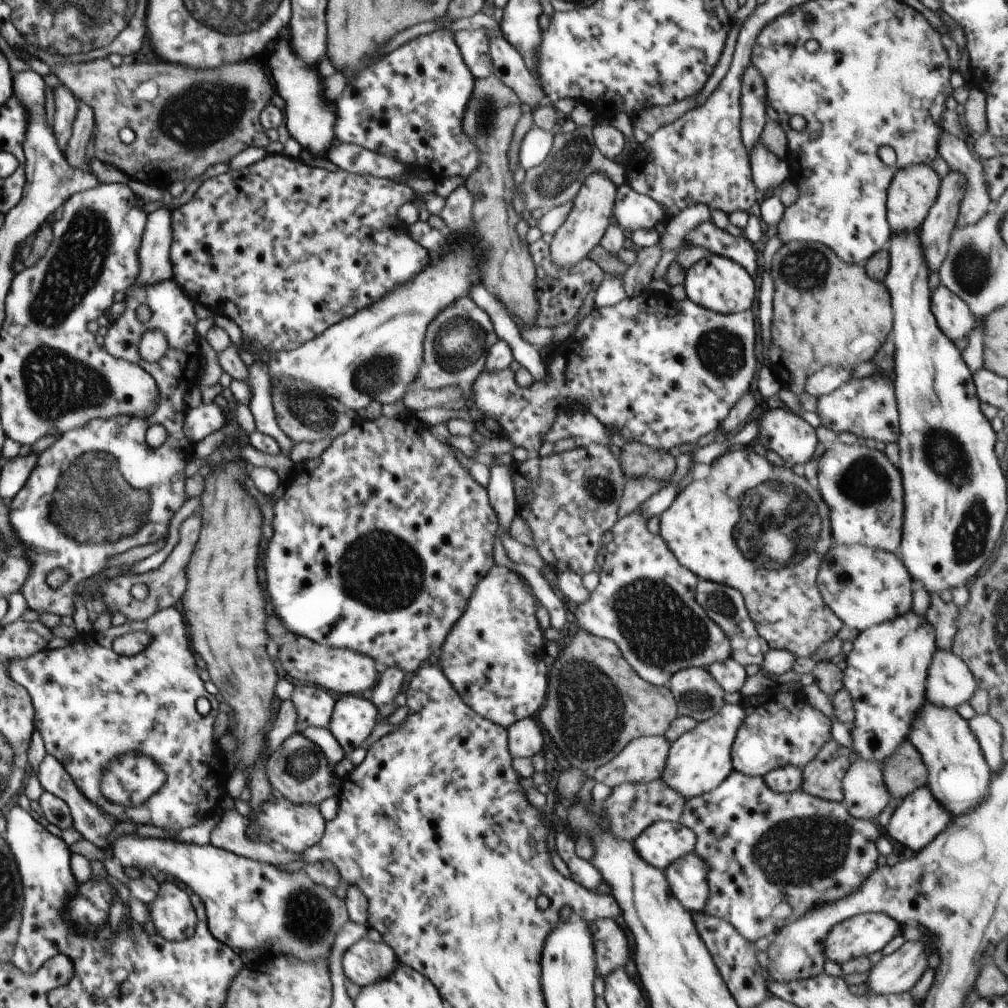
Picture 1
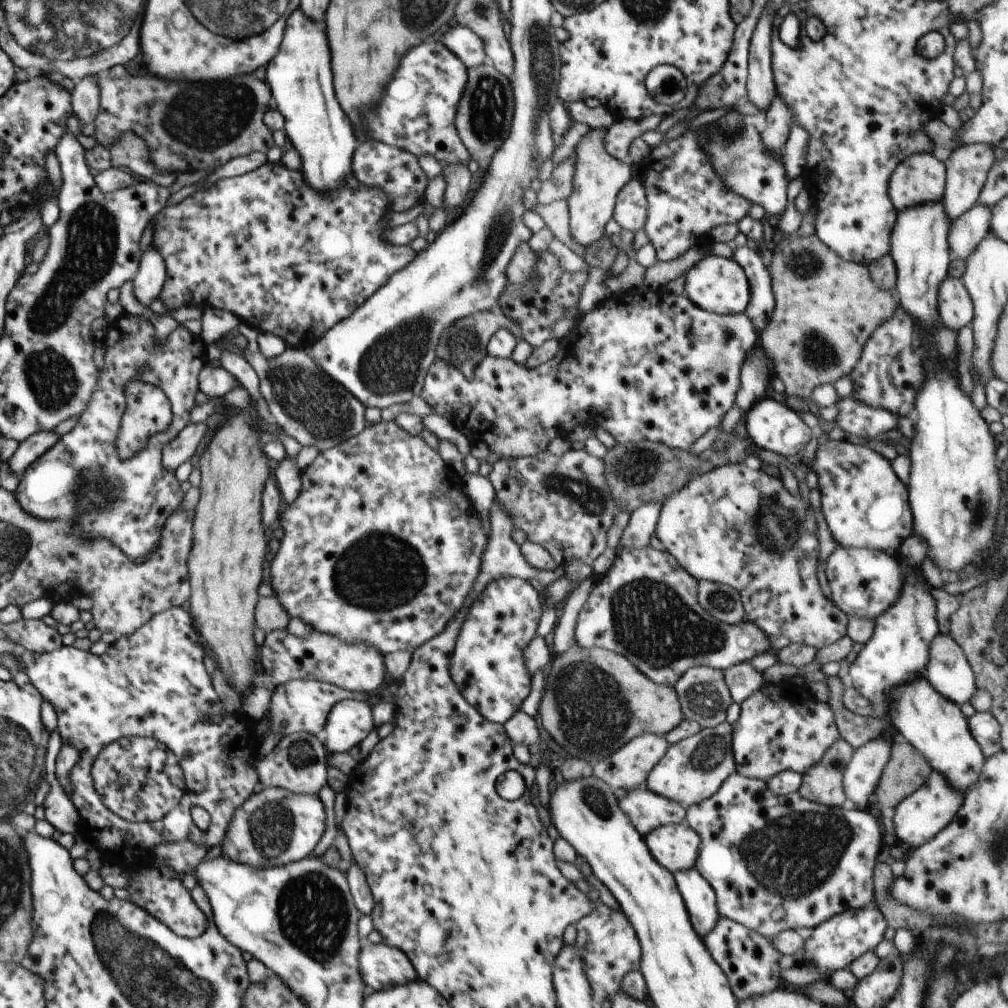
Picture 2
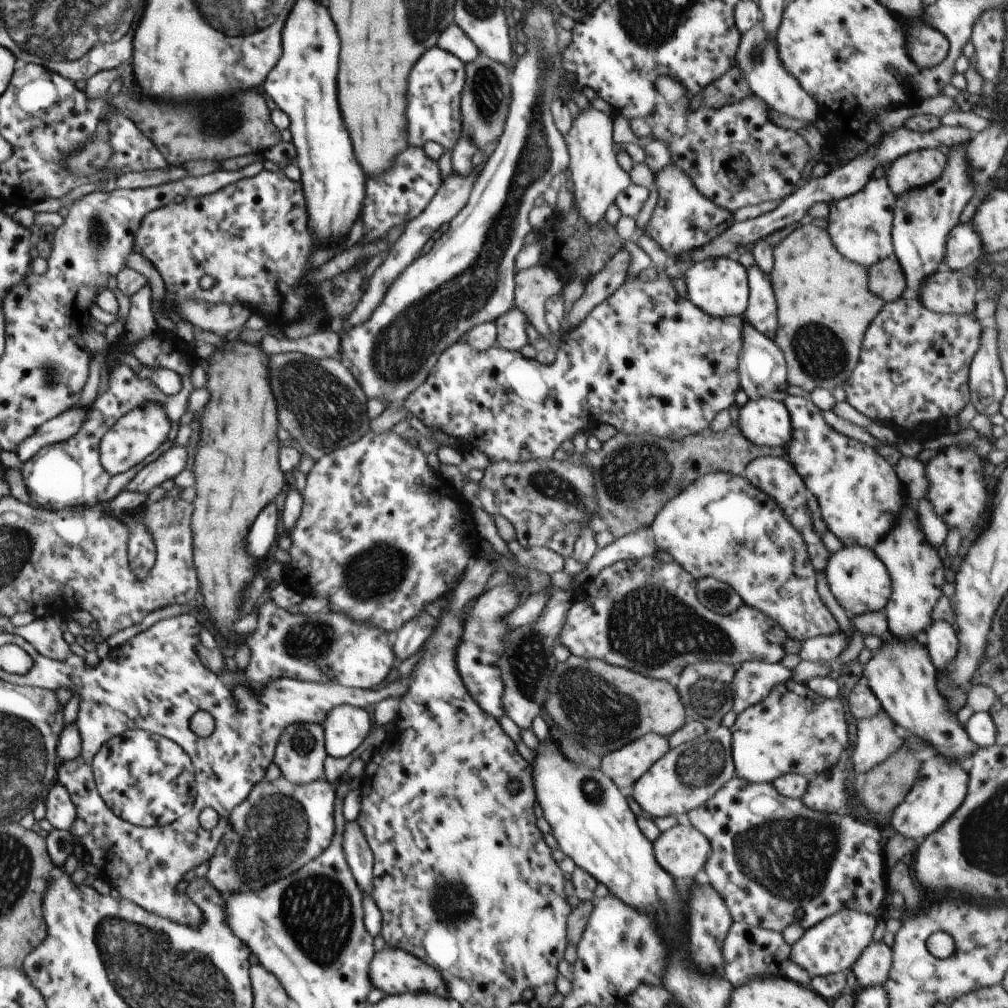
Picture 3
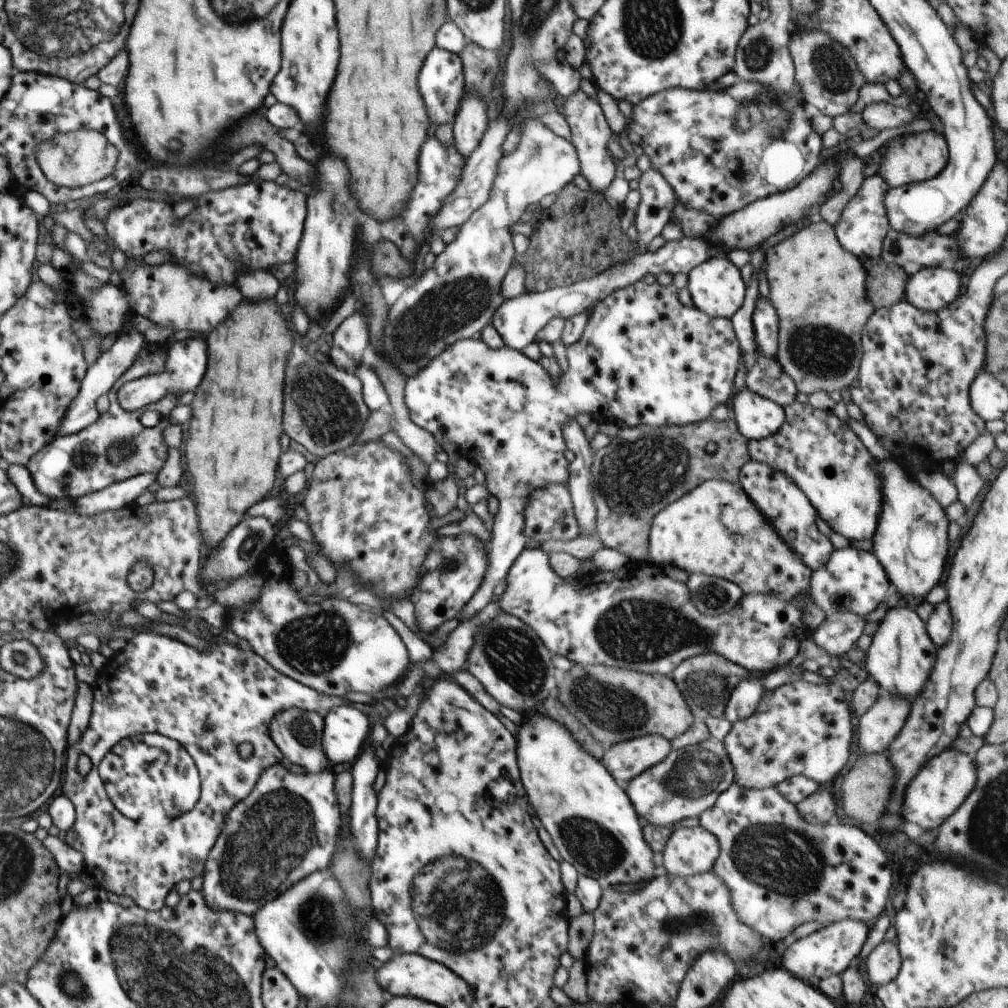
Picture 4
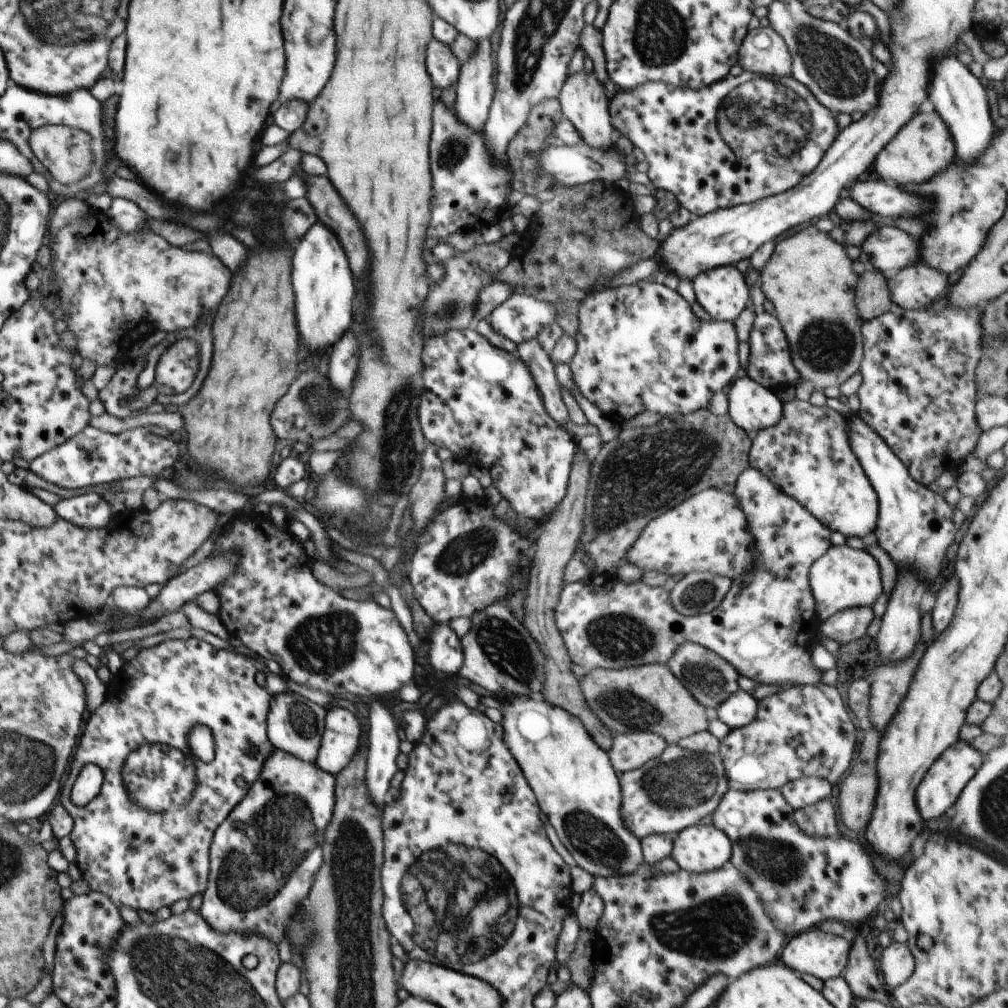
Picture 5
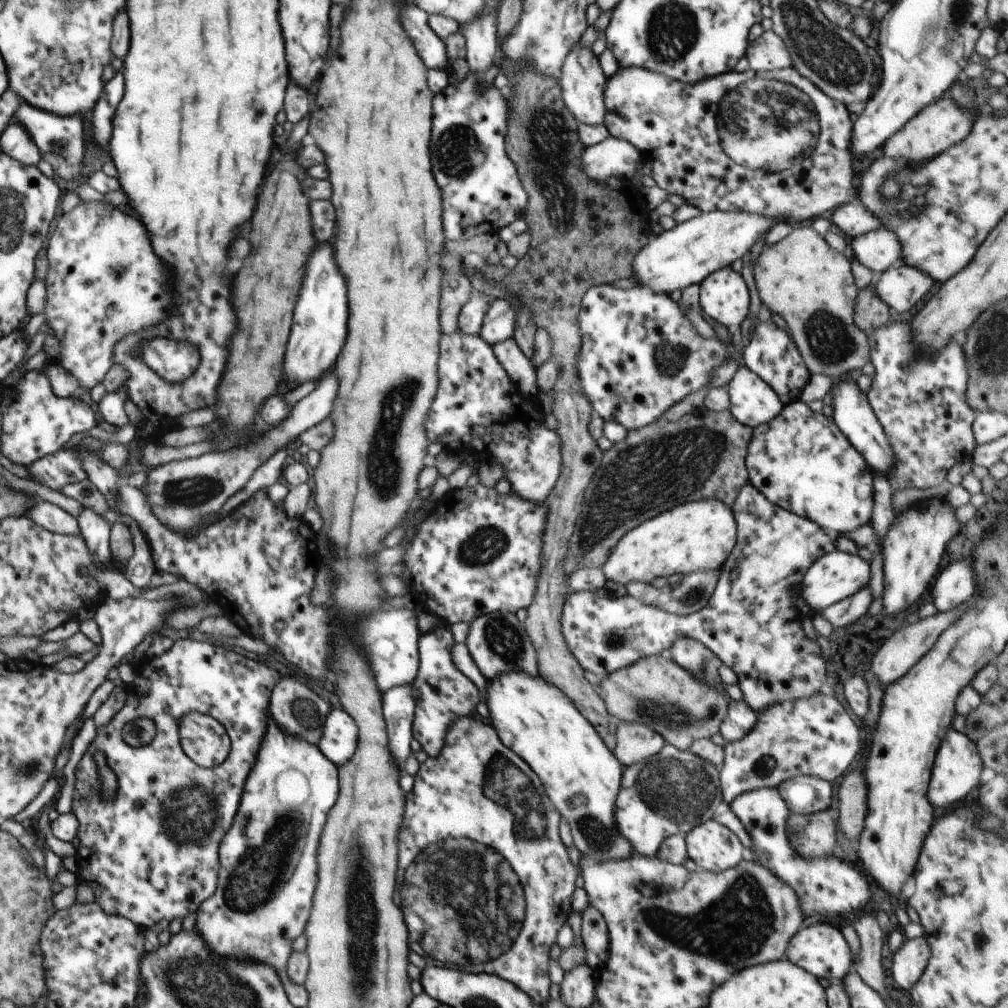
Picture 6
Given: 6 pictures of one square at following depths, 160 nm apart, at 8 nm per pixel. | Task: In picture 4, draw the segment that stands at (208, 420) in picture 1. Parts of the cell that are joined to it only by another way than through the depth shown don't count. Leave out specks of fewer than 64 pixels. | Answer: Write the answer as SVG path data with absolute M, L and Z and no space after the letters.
M140 473L125 481L111 484L102 490L72 500L75 512L79 515L95 515L123 509L134 503L146 488L157 480L157 474Z

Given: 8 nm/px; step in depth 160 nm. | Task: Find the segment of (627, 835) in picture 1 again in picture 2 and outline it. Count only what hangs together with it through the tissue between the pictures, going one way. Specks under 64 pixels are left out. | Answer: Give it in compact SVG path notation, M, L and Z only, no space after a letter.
M638 786L635 791L628 792L625 798L619 800L619 807L643 837L646 837L659 826L685 822L686 808L684 806L654 794L654 791L646 788L646 786Z

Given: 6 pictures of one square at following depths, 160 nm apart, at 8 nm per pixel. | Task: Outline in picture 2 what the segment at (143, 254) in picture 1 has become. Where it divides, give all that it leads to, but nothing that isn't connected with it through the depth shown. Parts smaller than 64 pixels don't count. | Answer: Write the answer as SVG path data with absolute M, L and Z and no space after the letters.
M149 246L139 262L138 272L133 278L134 296L140 304L150 306L152 300L159 298L167 270L160 253Z

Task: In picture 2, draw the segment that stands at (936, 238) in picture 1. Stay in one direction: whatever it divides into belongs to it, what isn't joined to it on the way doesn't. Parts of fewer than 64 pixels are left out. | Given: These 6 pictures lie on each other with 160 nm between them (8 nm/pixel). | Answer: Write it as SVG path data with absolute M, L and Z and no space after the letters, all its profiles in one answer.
M964 144L964 146L956 148L945 162L946 179L942 204L944 204L944 212L948 216L948 224L958 220L962 214L971 210L978 202L980 192L984 188L984 182L988 177L988 172L992 168L994 160L996 160L993 150L994 146L988 144Z

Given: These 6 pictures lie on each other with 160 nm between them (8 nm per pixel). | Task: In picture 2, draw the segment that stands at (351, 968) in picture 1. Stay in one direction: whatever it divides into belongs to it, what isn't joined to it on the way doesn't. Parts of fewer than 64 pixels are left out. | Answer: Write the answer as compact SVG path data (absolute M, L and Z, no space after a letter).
M363 942L359 954L363 981L376 991L385 991L418 980L419 976L406 953L399 948Z

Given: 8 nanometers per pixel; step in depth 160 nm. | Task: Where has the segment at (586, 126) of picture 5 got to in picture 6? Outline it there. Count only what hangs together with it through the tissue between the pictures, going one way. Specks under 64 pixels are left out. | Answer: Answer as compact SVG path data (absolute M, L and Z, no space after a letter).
M578 42L568 51L561 66L561 75L558 81L562 89L564 104L578 122L587 125L603 124L606 116L604 87L607 79L602 72L598 57L594 55L590 47L584 47Z

